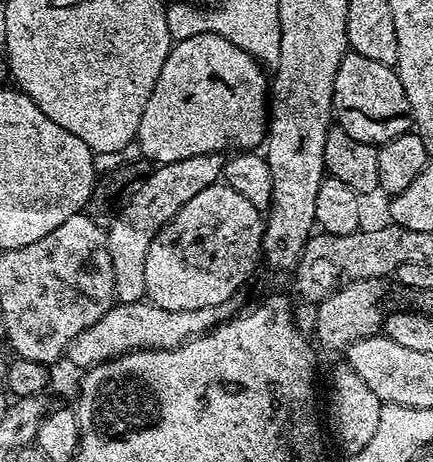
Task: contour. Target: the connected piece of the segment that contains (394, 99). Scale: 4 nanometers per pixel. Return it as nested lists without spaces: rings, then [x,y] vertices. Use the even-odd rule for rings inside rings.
[[[352,52],[345,55],[339,72],[335,72],[333,116],[340,130],[360,142],[390,142],[395,136],[403,136],[411,130],[409,101],[396,69]]]

